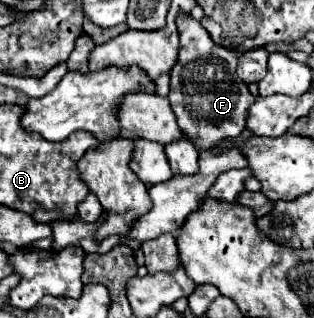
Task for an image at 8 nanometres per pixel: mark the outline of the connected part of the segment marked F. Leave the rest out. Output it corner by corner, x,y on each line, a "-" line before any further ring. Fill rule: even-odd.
179,16
181,52
179,64
171,70
169,102
177,116
177,124
187,140
199,150
215,146
225,138
235,138
245,128
249,106
257,102
247,84
237,76
239,50
215,44
205,28
191,16

